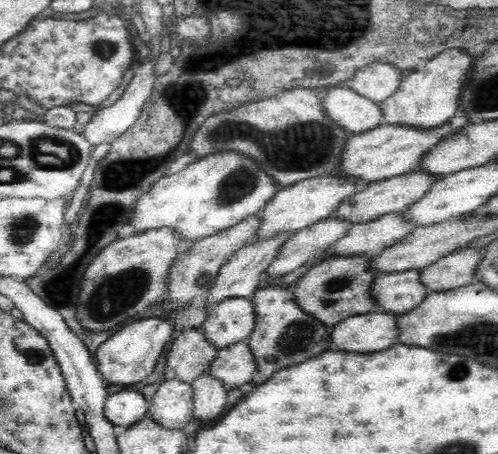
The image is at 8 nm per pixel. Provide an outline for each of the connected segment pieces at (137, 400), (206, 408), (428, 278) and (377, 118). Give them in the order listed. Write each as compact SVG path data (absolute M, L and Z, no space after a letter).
M123 389L108 396L104 403L104 414L118 430L132 426L144 417L149 409L144 395L140 391Z
M208 369L191 382L193 388L193 420L210 425L226 408L228 388L209 374Z
M460 248L435 260L419 274L419 282L428 292L445 292L474 282L475 268L480 264L482 249Z
M327 87L318 90L326 117L340 129L353 134L383 125L379 103L372 102L349 88Z

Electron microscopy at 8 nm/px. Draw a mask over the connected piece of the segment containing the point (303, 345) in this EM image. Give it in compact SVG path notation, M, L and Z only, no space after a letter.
M292 286L260 288L250 299L254 301L255 325L247 339L247 344L255 360L257 372L246 390L250 390L252 384L262 384L282 368L316 358L326 349L329 350L330 328L315 320L313 316L306 315L306 312L297 306L293 298Z

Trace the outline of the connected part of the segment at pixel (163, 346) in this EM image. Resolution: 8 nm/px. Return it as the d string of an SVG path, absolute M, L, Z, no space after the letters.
M142 318L127 324L105 340L94 354L96 358L97 372L101 378L110 384L126 386L142 382L150 376L161 358L161 353L166 351L172 342L173 322L161 318Z

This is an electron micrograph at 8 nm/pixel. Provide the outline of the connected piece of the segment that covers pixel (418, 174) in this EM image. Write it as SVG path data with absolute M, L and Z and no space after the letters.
M416 170L386 180L378 180L376 183L365 184L361 190L356 191L352 196L338 204L328 216L349 220L355 225L376 220L388 213L403 211L409 204L420 200L430 190L431 184L442 177L442 174L434 176L429 172Z

